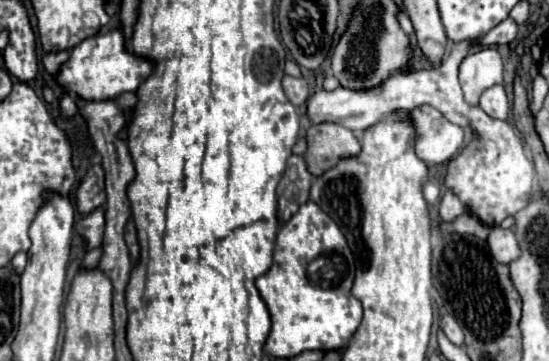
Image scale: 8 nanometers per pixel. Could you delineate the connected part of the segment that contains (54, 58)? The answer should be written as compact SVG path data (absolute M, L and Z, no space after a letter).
M44 52L42 54L44 68L56 76L60 72L60 66L68 60L68 56L70 56L70 52Z

